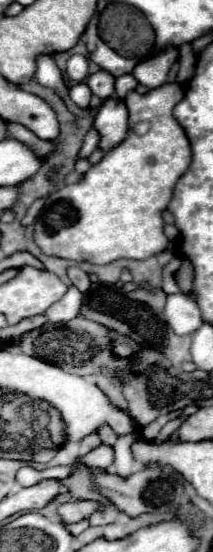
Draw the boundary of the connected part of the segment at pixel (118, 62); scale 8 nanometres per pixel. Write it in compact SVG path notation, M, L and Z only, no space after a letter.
M94 17L90 21L90 25L86 27L86 37L88 37L86 47L90 51L90 59L94 59L94 63L100 65L104 71L110 71L114 77L120 77L124 73L132 73L132 69L137 64L136 59L120 57L118 53L108 49L108 45L102 43L102 39L98 37L96 25L98 25L98 17Z

